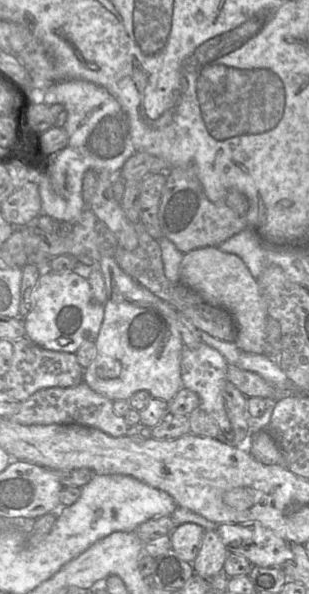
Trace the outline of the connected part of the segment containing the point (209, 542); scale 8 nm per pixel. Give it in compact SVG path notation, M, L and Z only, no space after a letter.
M205 530L199 553L192 562L194 572L203 578L212 578L223 572L228 553L217 532Z

